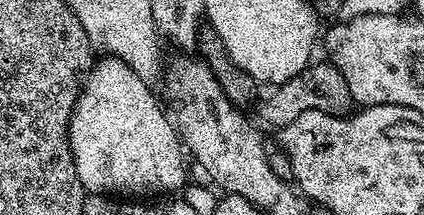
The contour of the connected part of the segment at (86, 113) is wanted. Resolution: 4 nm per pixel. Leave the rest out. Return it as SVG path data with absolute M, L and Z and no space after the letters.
M106 55L95 60L93 69L82 82L78 101L74 105L74 114L70 116L76 175L84 190L102 195L129 195L134 199L142 199L145 198L142 197L145 193L170 195L173 194L170 193L173 189L181 190L187 184L184 146L173 120L167 114L166 117L162 114L162 105L154 98L150 89L153 88L137 77L132 67L128 67L128 63L120 58Z

